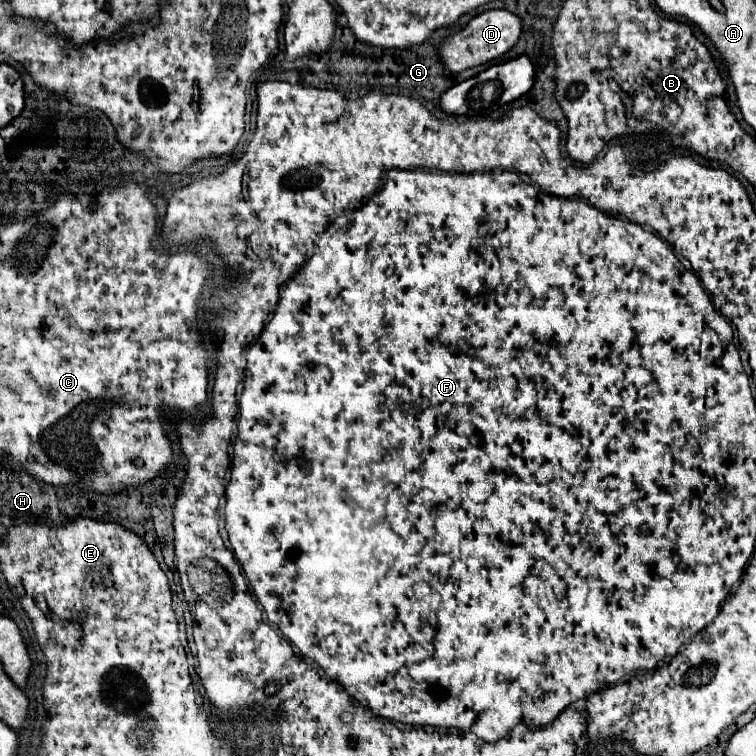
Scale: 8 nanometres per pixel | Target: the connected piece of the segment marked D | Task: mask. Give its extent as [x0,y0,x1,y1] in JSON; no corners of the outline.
[439,10,523,72]

